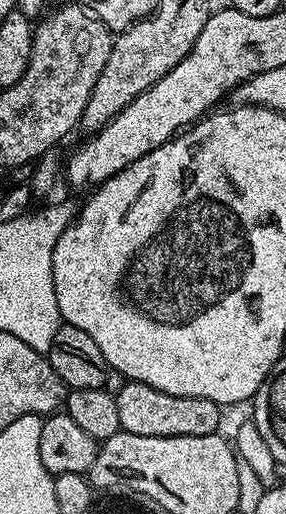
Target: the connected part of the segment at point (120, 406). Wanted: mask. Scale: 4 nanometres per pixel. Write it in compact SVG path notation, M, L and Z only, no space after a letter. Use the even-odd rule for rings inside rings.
M140 381L125 383L121 393L115 397L117 415L121 418L120 430L129 435L153 435L154 437L184 437L185 435L213 435L219 433L221 407L213 399L182 397L157 391Z

